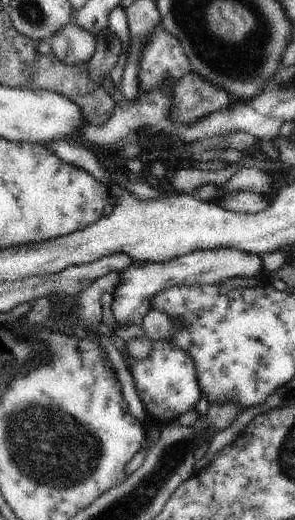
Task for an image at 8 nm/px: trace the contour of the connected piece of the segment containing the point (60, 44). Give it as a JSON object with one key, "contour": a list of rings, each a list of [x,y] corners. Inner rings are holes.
{"contour":[[[72,20],[50,40],[46,49],[64,65],[85,65],[95,54],[96,38]]]}

